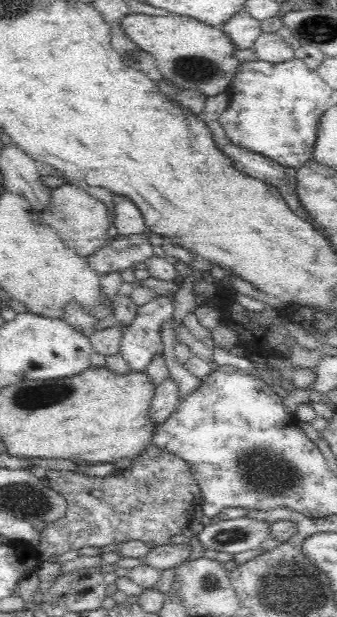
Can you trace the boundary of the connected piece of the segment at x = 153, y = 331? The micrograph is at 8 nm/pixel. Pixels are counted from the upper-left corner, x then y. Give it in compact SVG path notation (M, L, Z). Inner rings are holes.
M174 294L157 295L152 301L137 306L133 322L124 332L120 353L127 369L145 371L154 355L162 353L164 345L160 337L160 325L173 317Z

